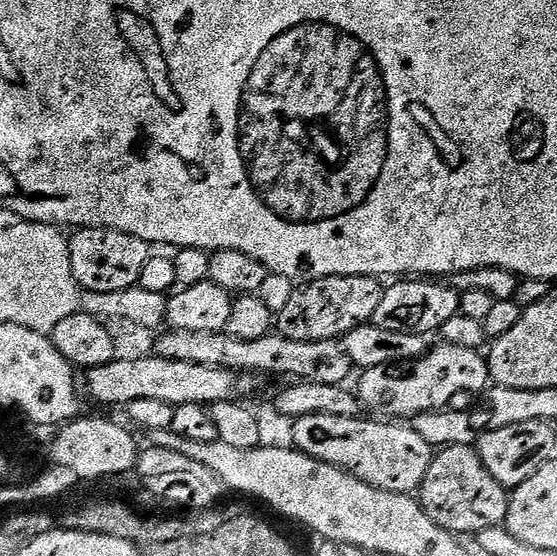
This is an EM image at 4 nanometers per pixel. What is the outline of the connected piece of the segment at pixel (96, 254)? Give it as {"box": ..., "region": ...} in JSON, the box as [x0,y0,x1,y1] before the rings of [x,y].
{"box":[69,227,153,293],"region":[[[84,227],[76,230],[69,242],[73,277],[85,289],[95,290],[97,293],[111,293],[138,284],[141,269],[153,253],[152,248],[141,237],[133,237],[129,233],[114,231],[108,227]]]}

